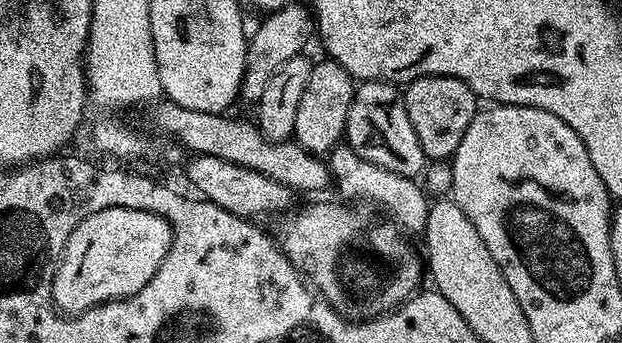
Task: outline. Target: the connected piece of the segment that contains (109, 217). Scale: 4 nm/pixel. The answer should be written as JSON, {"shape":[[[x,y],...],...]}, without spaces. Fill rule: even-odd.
{"shape":[[[125,207],[102,209],[70,233],[70,241],[56,264],[52,302],[61,312],[73,316],[99,303],[128,299],[154,277],[171,244],[172,226],[161,215]]]}

